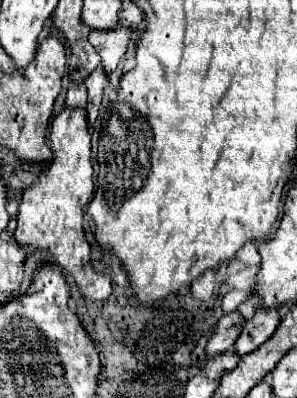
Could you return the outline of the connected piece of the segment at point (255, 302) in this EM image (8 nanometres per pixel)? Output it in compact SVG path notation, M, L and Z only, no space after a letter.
M254 296L252 298L249 298L247 302L243 302L243 304L239 305L239 312L241 312L241 316L245 318L245 320L249 320L249 318L252 318L255 314L255 310L257 306L260 305L260 298L257 296Z

